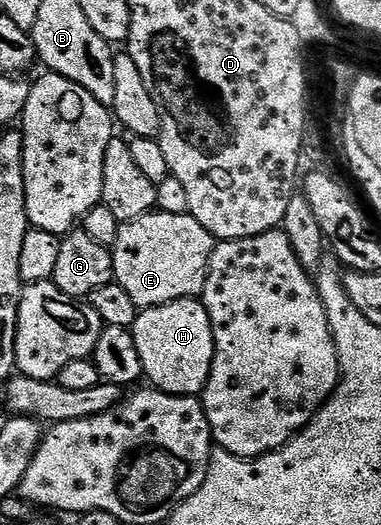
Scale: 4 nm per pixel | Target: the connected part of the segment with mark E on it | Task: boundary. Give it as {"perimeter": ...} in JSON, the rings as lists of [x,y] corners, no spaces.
{"perimeter":[[[152,211],[132,221],[124,221],[120,224],[111,254],[115,268],[114,282],[125,289],[140,310],[152,309],[155,305],[164,305],[182,297],[198,298],[205,287],[209,259],[216,244],[215,237],[209,235],[209,231],[205,231],[205,227],[201,227],[201,223],[197,223],[197,219],[193,219],[188,212],[169,215]]]}

